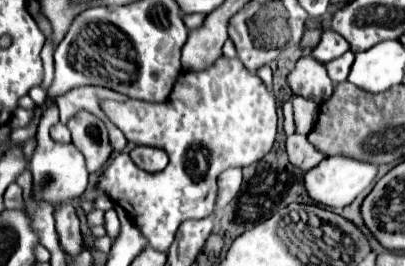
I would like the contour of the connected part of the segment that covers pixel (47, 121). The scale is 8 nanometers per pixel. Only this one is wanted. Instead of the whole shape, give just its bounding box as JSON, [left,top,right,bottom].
[29,100,89,206]

